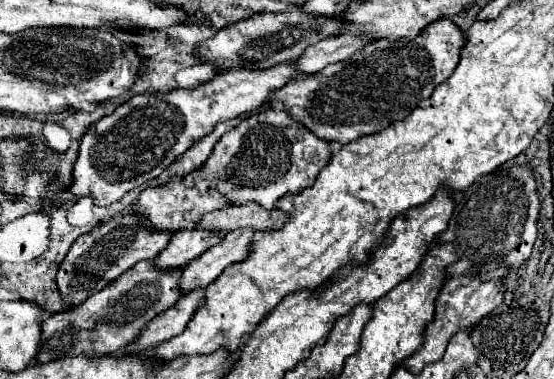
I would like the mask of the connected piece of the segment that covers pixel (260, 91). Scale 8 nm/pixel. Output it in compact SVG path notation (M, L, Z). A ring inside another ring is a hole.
M295 61L255 71L227 69L193 91L173 89L169 93L131 97L97 121L95 135L85 135L81 139L79 157L73 167L73 185L61 199L51 199L51 203L61 205L87 195L93 197L95 205L119 201L127 191L161 175L161 171L181 157L195 139L211 133L215 123L263 107L277 89L299 75L303 73L297 69Z

